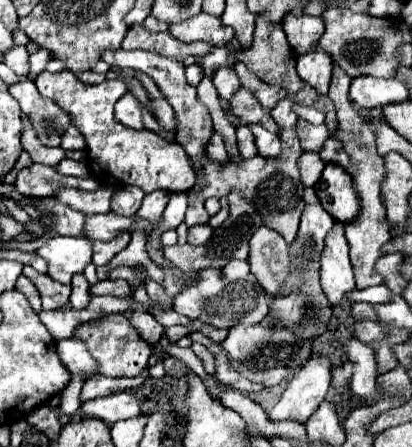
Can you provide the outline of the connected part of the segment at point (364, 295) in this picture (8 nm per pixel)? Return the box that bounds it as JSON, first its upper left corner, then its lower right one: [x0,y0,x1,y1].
[349,285,393,303]

